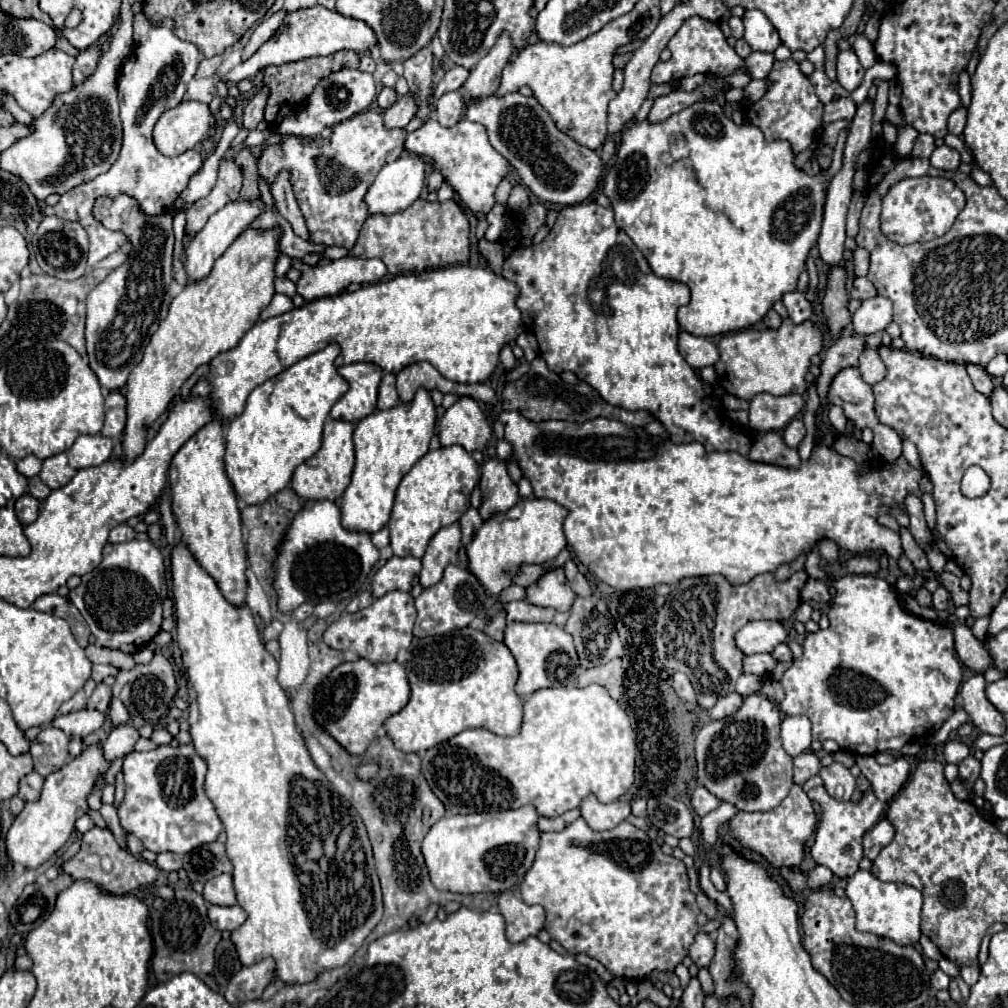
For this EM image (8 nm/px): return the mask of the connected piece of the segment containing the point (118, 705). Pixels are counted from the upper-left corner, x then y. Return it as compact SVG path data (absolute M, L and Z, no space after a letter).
M112 699L110 703L110 719L112 719L112 725L118 727L118 725L124 725L128 721L128 709L124 707L124 703L120 699Z

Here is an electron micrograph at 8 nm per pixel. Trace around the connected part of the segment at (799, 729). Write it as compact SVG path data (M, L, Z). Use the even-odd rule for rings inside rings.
M804 715L784 717L780 727L780 737L784 743L784 751L790 757L798 757L810 749L812 737L810 737L810 719Z

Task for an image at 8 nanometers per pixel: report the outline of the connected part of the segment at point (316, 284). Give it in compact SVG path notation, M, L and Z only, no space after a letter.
M354 257L330 261L322 267L308 267L300 259L296 259L294 269L302 271L302 279L298 281L298 293L306 301L338 295L350 283L362 285L378 283L388 273L382 259L354 259Z

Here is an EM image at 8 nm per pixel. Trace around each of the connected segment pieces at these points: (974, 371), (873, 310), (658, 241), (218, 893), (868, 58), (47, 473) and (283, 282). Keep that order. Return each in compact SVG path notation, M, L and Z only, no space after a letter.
M968 363L968 365L966 365L966 371L968 371L968 375L970 375L970 379L972 379L972 385L976 387L976 391L980 391L980 393L984 393L984 395L990 395L990 391L994 391L994 381L992 381L992 377L984 371L984 367Z
M876 295L862 301L858 311L852 315L852 325L858 335L872 335L884 331L892 321L892 301Z
M706 101L706 103L694 103L686 107L684 111L680 111L678 115L672 115L660 123L650 123L648 119L626 121L622 127L620 145L616 149L616 161L604 179L604 195L610 197L612 201L616 225L630 235L630 239L648 259L652 271L662 277L684 281L690 287L690 303L678 309L680 327L698 337L714 337L714 335L730 333L730 331L740 331L758 323L766 315L766 311L778 299L782 299L784 293L796 289L798 275L804 271L810 249L816 245L820 237L826 189L828 189L830 179L832 179L832 171L808 175L802 169L798 169L794 165L794 153L788 141L766 141L764 133L756 125L736 125L730 117L726 117L724 109L716 101Z
M224 873L224 875L210 879L204 885L204 899L206 903L212 903L212 905L234 905L236 895L232 887L232 875Z
M856 35L854 51L856 51L856 55L858 55L858 59L860 59L860 63L865 70L870 69L876 63L876 53L874 53L870 41L864 35Z
M66 453L52 455L52 457L44 459L42 471L40 471L40 479L42 479L50 489L64 487L74 475L76 475L76 469L72 469L72 467L68 465Z
M278 277L275 279L275 291L276 293L284 293L288 297L294 297L296 295L296 283L292 283L288 277Z

